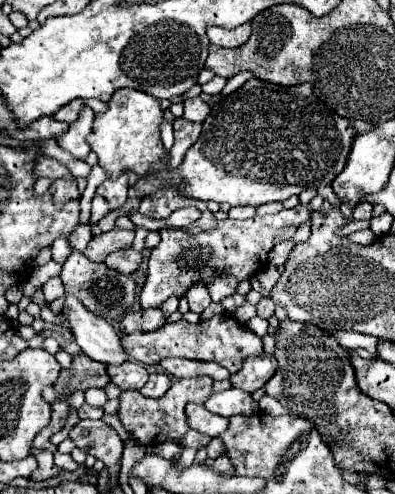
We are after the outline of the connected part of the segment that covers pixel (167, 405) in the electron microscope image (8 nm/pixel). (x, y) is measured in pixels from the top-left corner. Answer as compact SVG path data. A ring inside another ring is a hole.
M209 376L177 380L165 392L165 396L161 396L157 400L149 400L145 396L141 396L137 390L121 392L121 396L119 396L121 404L119 404L117 416L123 424L123 428L133 436L133 440L137 440L143 446L157 446L157 444L163 444L163 442L175 442L175 444L183 446L181 440L189 430L187 418L185 418L185 406L189 402L203 404L211 396L211 384L213 384L213 380L209 380Z

